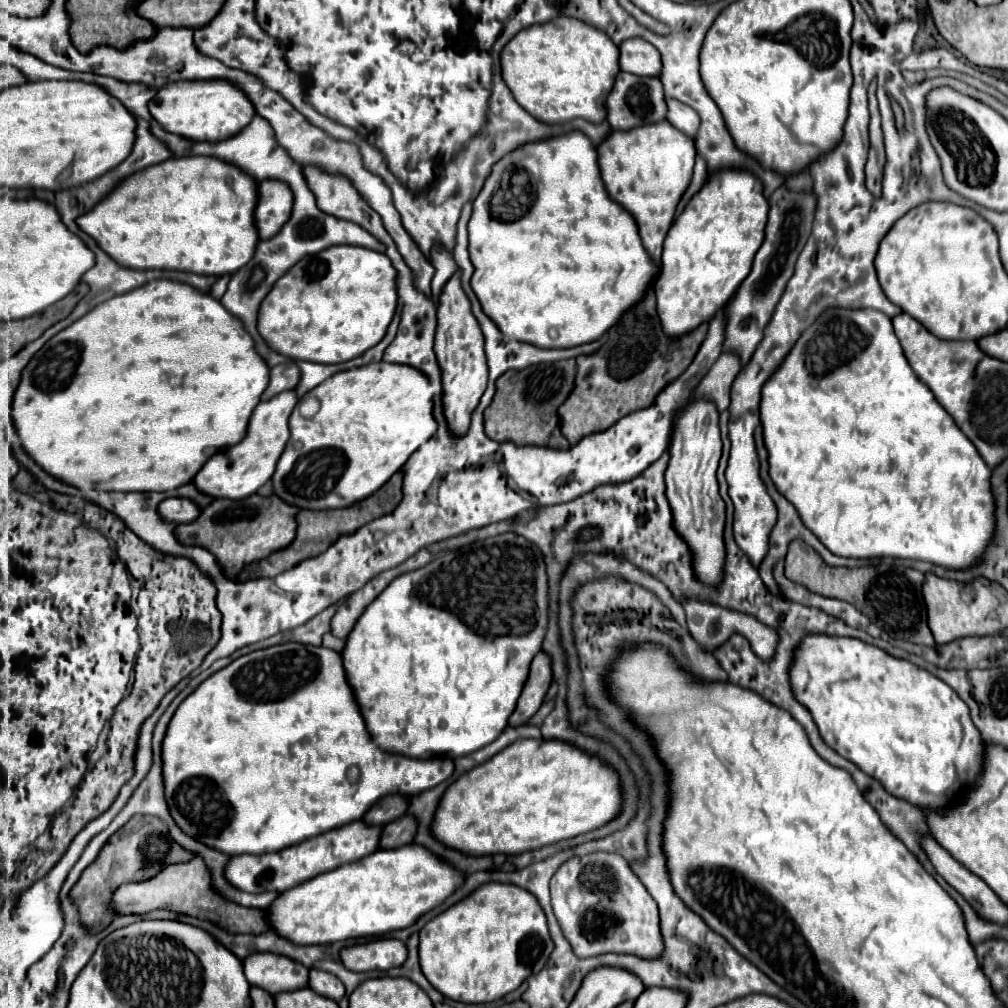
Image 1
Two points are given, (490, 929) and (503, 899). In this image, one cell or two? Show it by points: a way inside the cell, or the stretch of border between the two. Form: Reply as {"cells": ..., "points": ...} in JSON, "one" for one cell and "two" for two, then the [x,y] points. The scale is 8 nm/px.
{"cells":"one","points":[[490,912]]}

